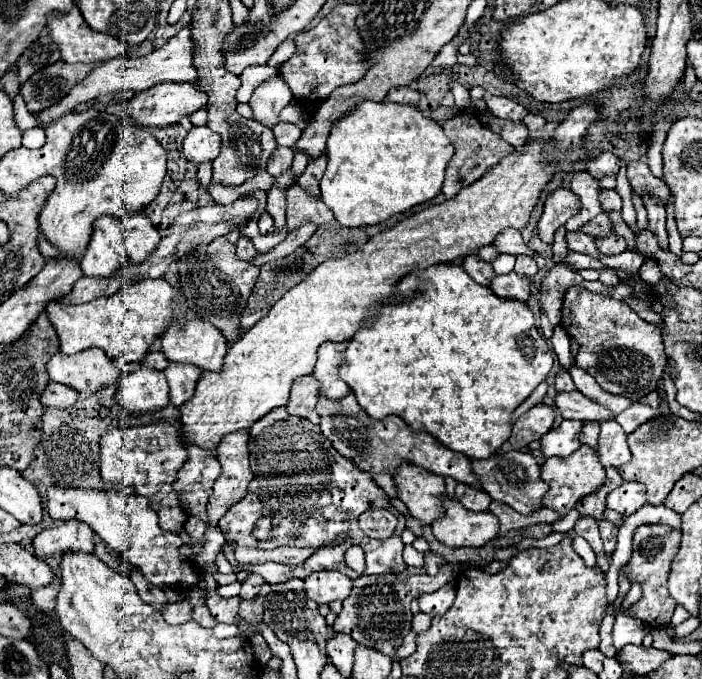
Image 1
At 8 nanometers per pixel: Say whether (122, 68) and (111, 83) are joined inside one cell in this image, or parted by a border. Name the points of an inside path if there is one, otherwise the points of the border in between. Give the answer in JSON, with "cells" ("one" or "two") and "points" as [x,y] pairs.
{"cells":"one","points":[[115,75]]}

